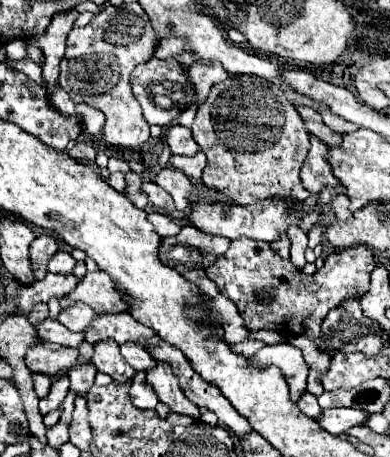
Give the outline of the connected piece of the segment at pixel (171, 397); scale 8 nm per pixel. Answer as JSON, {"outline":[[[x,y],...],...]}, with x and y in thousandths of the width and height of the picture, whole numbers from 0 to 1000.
{"outline":[[[403,794],[397,803],[387,803],[387,812],[377,812],[377,829],[387,838],[387,847],[397,851],[397,860],[408,864],[408,873],[438,891],[438,899],[464,904],[464,908],[490,908],[490,912],[515,912],[510,891],[500,882],[490,882],[479,873],[479,864],[469,864],[469,851],[459,847],[459,829],[449,829],[449,816],[438,812],[438,803],[428,803],[428,794]]]}

